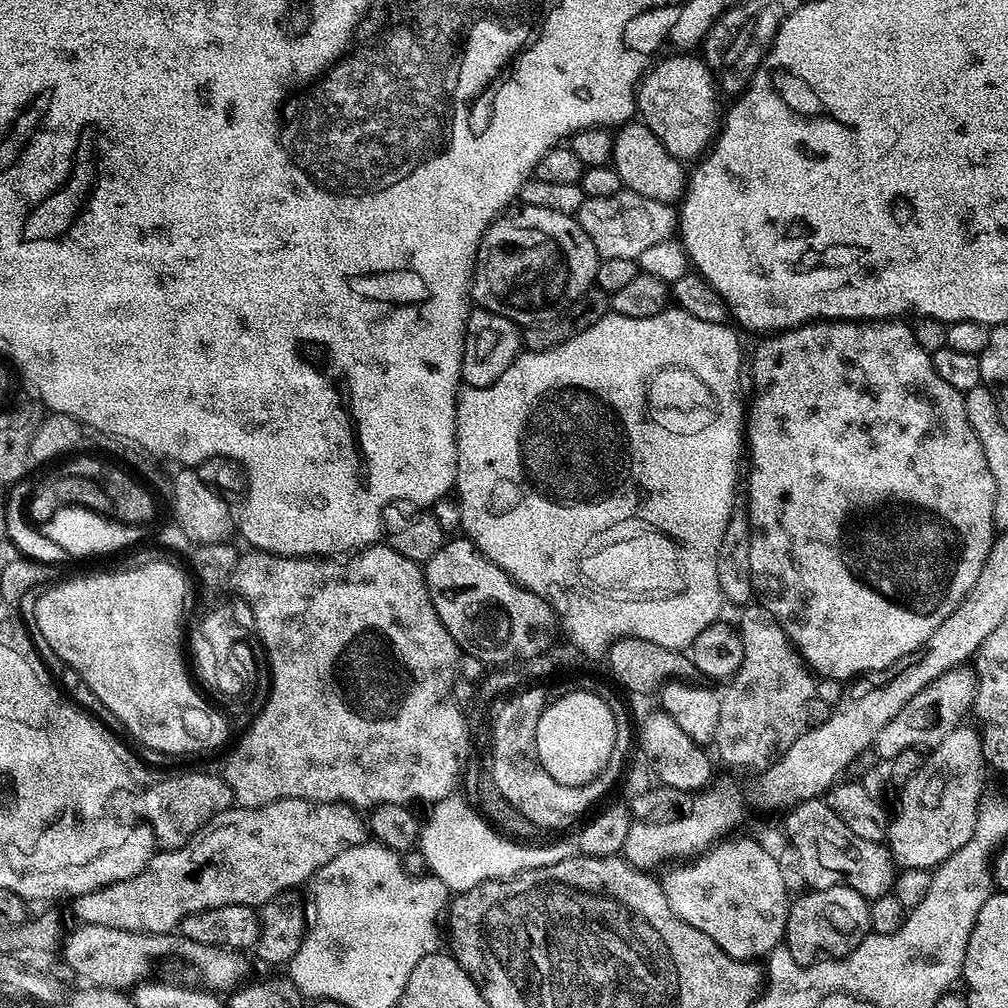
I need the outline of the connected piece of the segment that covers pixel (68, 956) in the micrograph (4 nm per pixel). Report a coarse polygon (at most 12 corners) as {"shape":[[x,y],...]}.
{"shape":[[80,924],[64,960],[97,988],[128,990],[173,960],[208,990],[245,983],[243,951],[172,932]]}

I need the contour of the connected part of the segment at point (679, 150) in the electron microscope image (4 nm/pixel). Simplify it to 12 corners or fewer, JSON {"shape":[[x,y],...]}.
{"shape":[[707,59],[665,64],[642,89],[647,131],[689,169],[733,119]]}

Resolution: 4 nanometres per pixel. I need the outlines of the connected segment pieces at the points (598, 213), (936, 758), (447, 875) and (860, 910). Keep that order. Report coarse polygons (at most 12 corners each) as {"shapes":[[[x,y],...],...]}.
{"shapes":[[[629,190],[582,219],[601,257],[644,256],[677,231],[677,209]],[[950,730],[899,789],[886,845],[934,870],[970,842],[986,769]],[[463,795],[431,805],[418,852],[453,893],[545,868],[571,839],[501,836]],[[845,884],[789,905],[799,965],[849,956],[870,934],[869,901]]]}

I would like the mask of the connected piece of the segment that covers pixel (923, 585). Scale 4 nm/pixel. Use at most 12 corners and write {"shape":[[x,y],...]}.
{"shape":[[904,314],[776,318],[750,570],[813,673],[919,653],[996,474]]}

